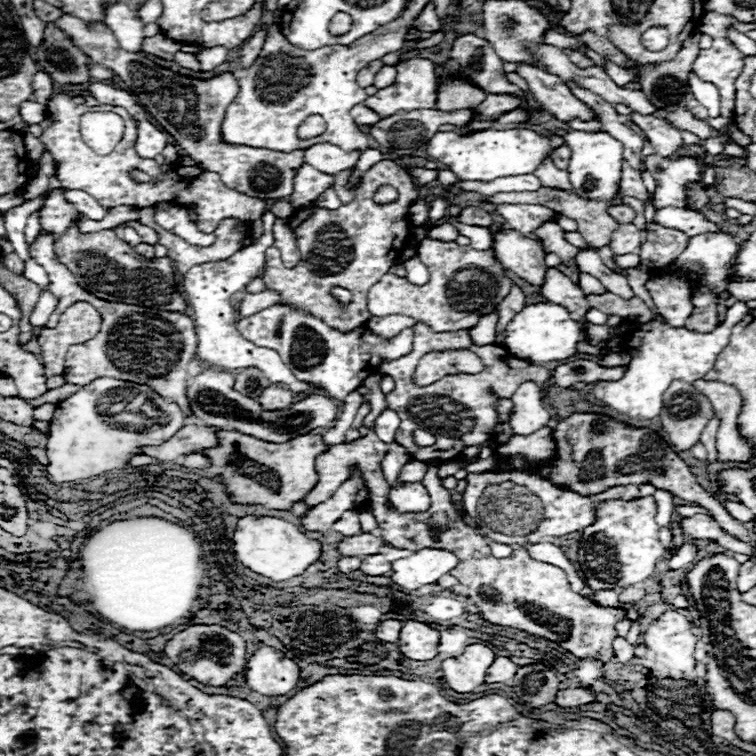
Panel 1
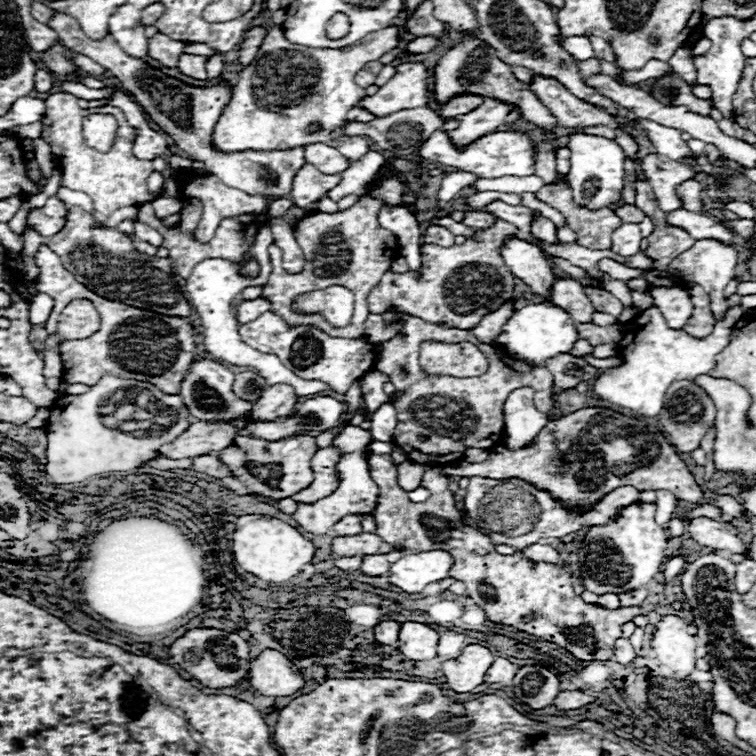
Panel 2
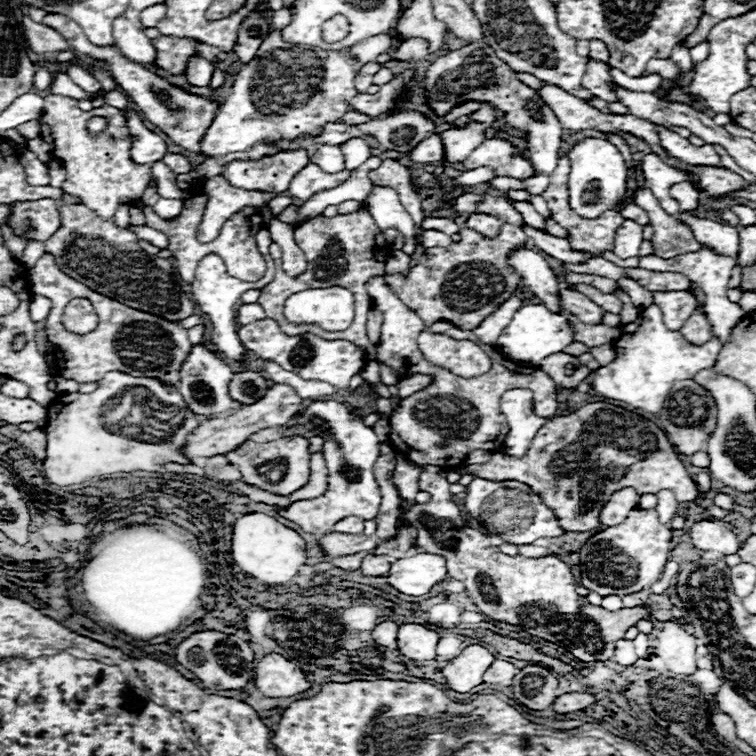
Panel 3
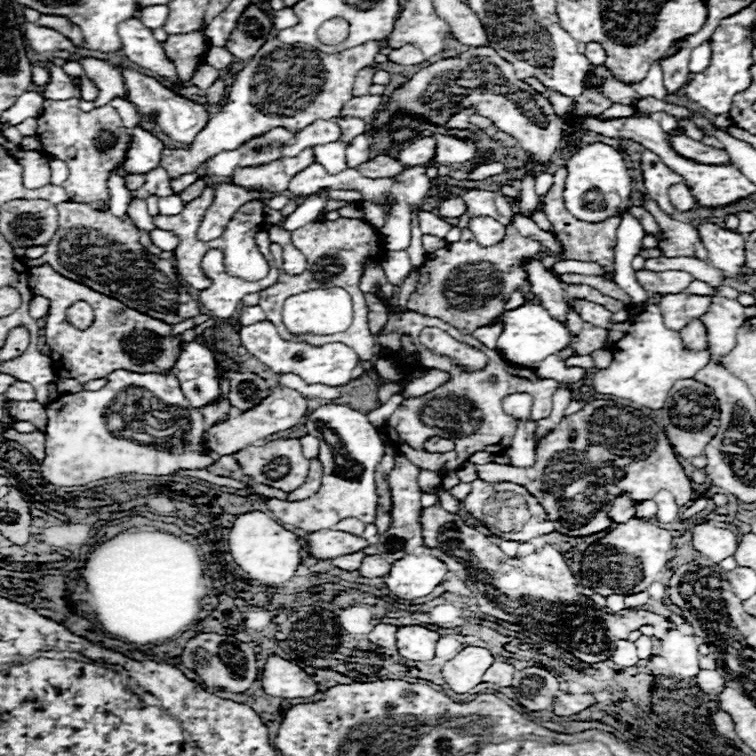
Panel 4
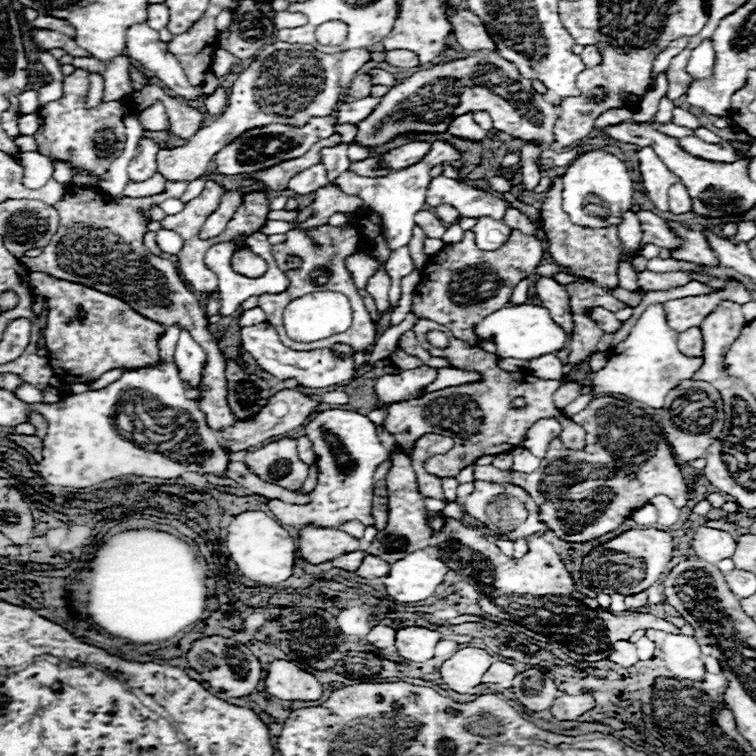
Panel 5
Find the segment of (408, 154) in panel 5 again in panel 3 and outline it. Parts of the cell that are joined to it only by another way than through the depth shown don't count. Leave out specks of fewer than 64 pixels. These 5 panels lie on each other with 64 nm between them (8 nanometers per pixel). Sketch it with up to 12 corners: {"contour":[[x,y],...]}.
{"contour":[[440,134],[428,136],[410,152],[412,162],[446,162]]}

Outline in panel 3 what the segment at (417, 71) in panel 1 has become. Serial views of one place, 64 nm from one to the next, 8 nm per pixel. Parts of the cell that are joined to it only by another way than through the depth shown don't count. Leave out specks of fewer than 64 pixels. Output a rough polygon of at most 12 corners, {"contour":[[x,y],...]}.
{"contour":[[404,70],[376,94],[352,98],[352,110],[380,116],[396,106],[414,78]]}

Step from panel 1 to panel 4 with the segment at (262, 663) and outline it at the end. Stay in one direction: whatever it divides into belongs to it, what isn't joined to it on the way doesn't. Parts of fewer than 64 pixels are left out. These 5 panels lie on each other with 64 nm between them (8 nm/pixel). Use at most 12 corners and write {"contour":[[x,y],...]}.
{"contour":[[270,656],[260,670],[262,690],[274,698],[318,692],[294,662]]}

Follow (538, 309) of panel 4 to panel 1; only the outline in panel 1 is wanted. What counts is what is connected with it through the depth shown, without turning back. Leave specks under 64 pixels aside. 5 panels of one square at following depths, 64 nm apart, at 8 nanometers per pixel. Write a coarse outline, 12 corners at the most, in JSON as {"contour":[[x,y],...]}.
{"contour":[[552,302],[506,326],[512,356],[542,366],[576,356],[578,322]]}

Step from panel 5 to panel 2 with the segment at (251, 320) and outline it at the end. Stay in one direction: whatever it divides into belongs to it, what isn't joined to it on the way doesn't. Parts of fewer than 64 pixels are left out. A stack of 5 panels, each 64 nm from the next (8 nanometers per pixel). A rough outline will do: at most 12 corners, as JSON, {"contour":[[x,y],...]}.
{"contour":[[264,296],[238,306],[238,322],[250,322],[270,308]]}

